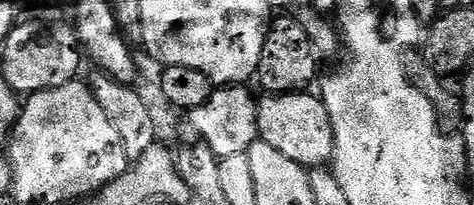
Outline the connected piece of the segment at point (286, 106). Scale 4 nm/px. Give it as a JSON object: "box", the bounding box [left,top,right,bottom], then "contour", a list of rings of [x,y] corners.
{"box":[258,91,336,170],"contour":[[[309,91],[263,95],[258,100],[258,139],[268,142],[284,158],[292,158],[301,168],[322,170],[333,161],[336,138],[321,95],[310,95]]]}

